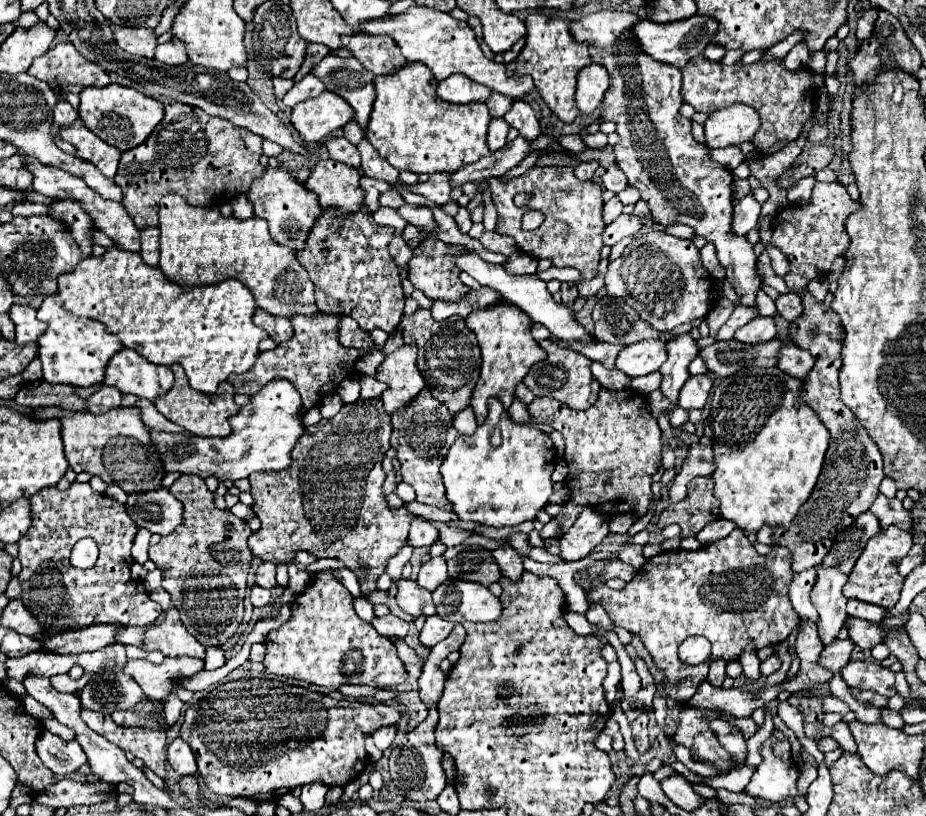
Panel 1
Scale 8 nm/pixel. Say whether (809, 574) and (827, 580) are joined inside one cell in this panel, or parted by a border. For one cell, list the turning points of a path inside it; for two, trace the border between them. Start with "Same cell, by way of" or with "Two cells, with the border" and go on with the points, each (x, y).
Two cells, with the border (816, 568), (816, 582), (813, 582), (812, 592), (810, 593), (810, 595), (812, 603), (816, 606), (817, 612), (819, 613), (819, 623), (817, 624)

